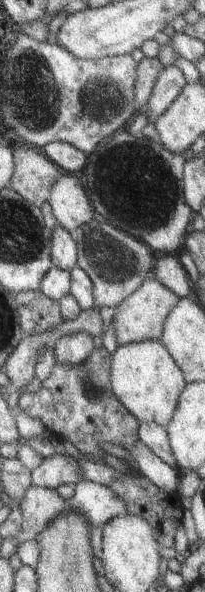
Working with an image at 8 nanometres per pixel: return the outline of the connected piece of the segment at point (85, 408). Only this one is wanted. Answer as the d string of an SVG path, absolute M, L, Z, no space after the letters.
M98 347L75 365L56 363L50 374L41 381L36 392L24 392L17 398L16 406L30 418L37 418L50 430L56 444L68 440L82 454L102 453L100 442L122 448L137 440L139 422L116 399L109 383L109 354Z

